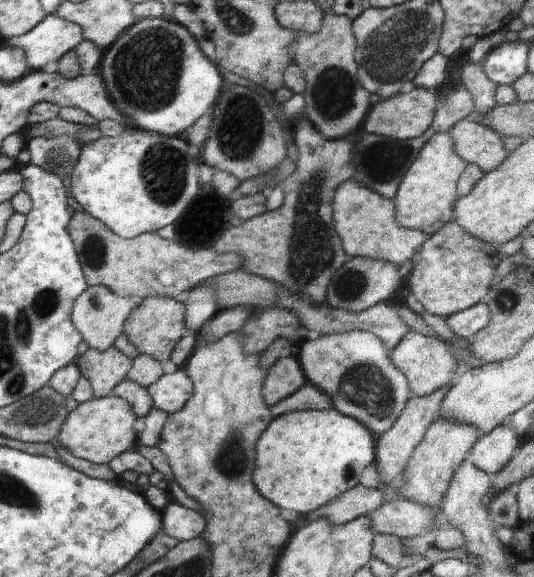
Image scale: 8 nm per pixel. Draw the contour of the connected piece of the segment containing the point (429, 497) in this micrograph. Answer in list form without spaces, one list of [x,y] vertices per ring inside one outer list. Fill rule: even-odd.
[[[448,417],[435,419],[425,432],[424,438],[412,451],[404,468],[407,482],[401,489],[401,498],[440,507],[439,502],[446,492],[448,483],[452,480],[454,471],[460,463],[463,463],[464,457],[469,456],[469,450],[482,435],[483,432],[471,424]]]

